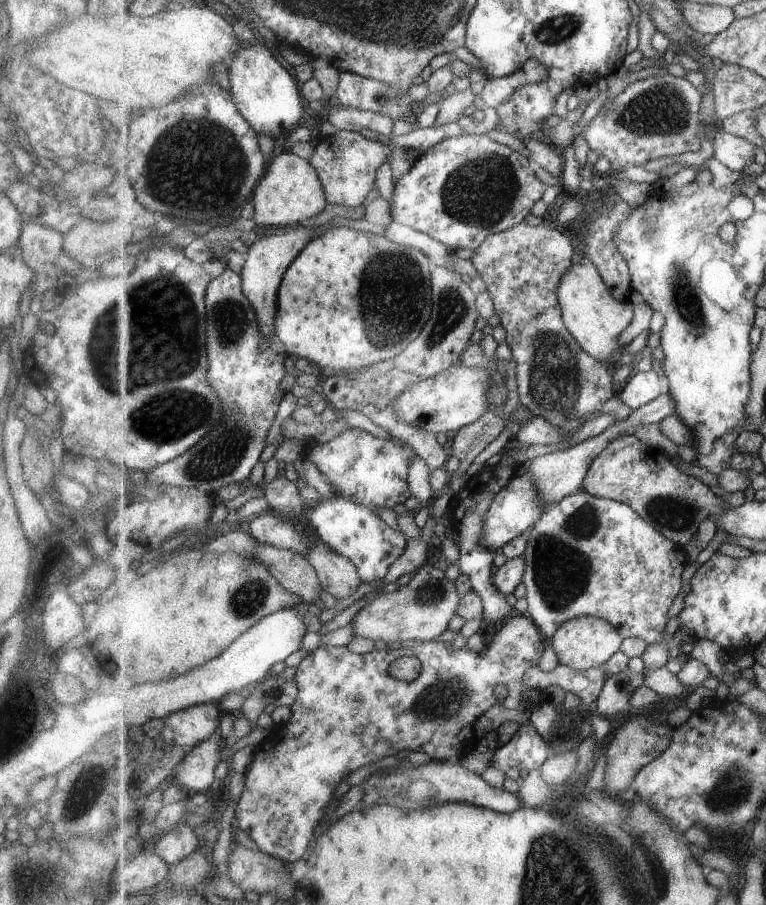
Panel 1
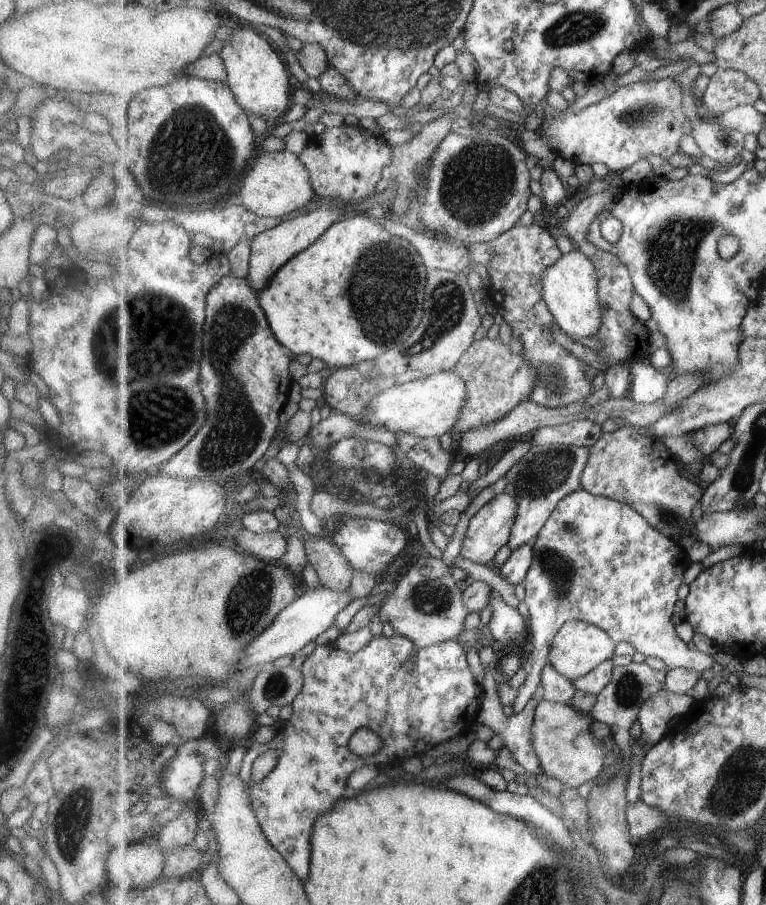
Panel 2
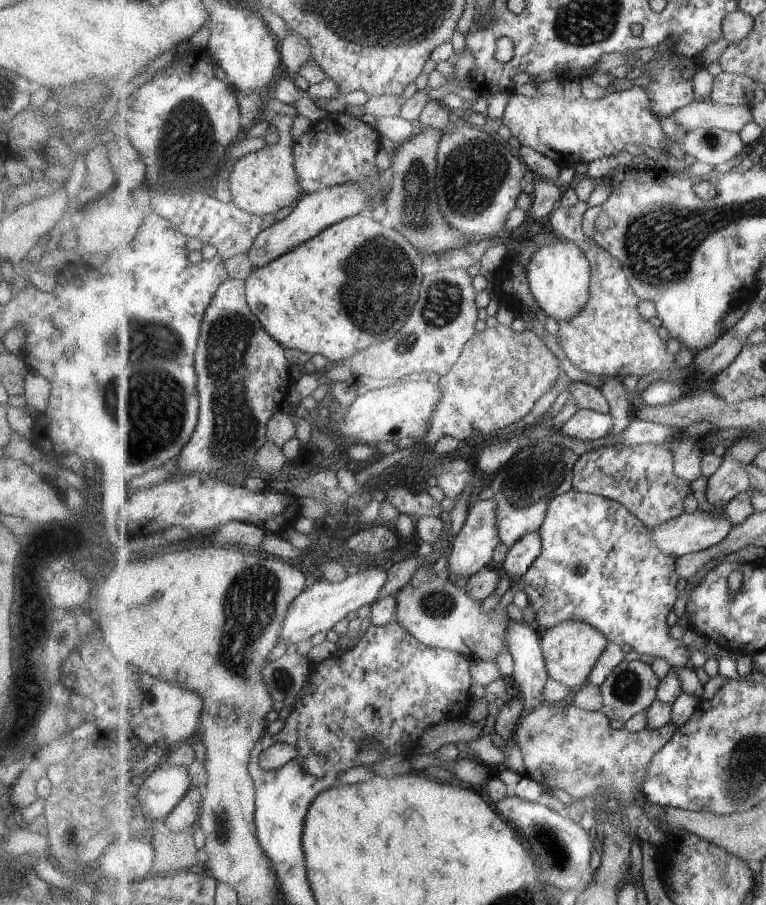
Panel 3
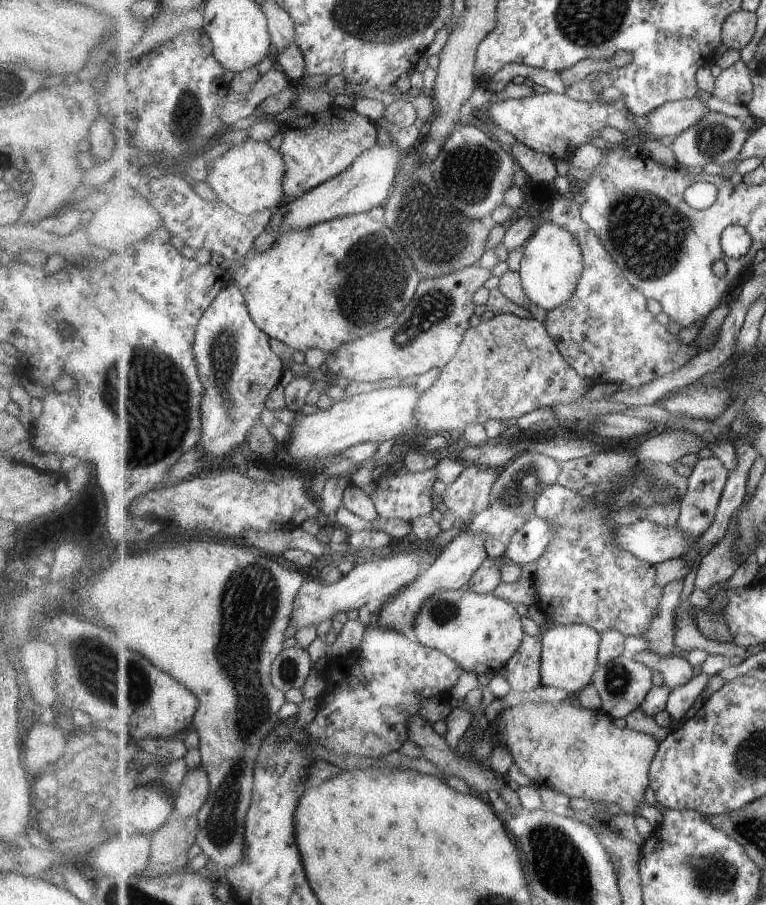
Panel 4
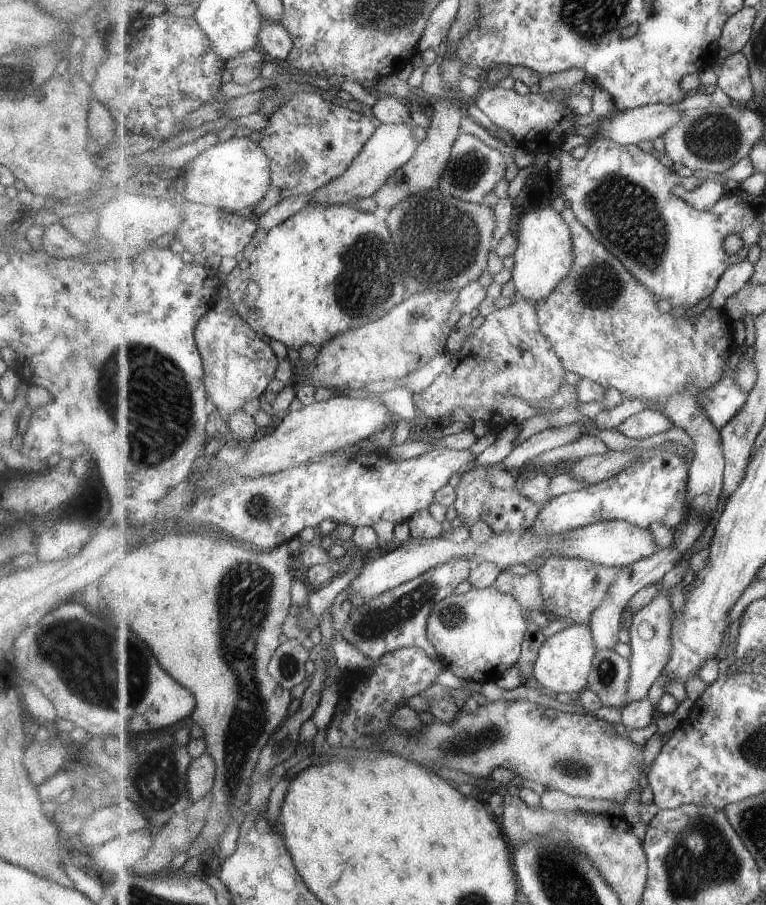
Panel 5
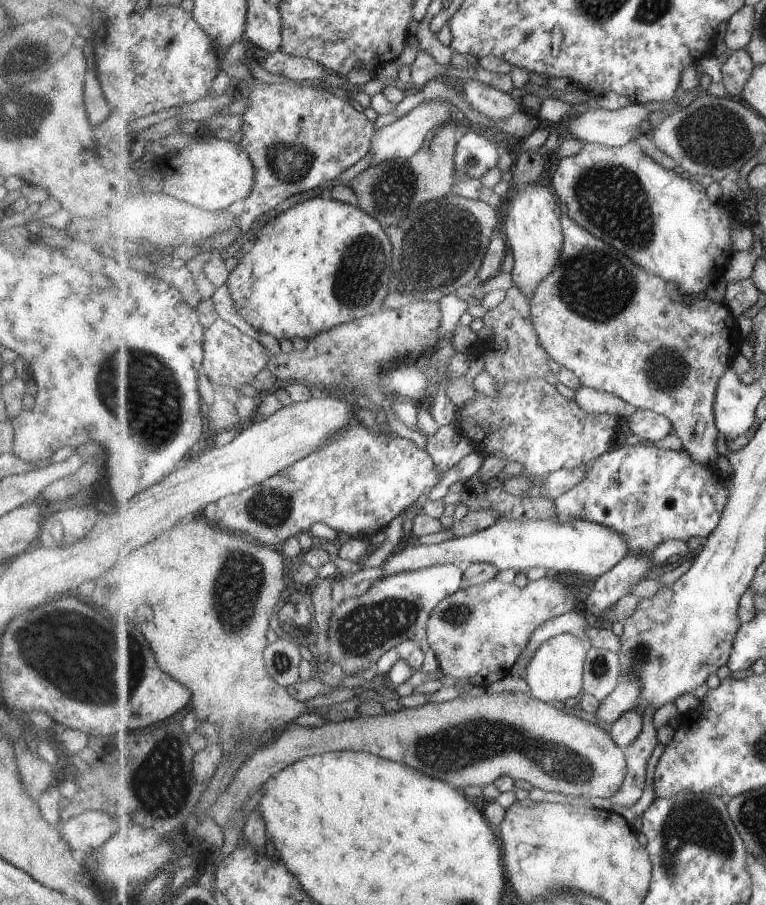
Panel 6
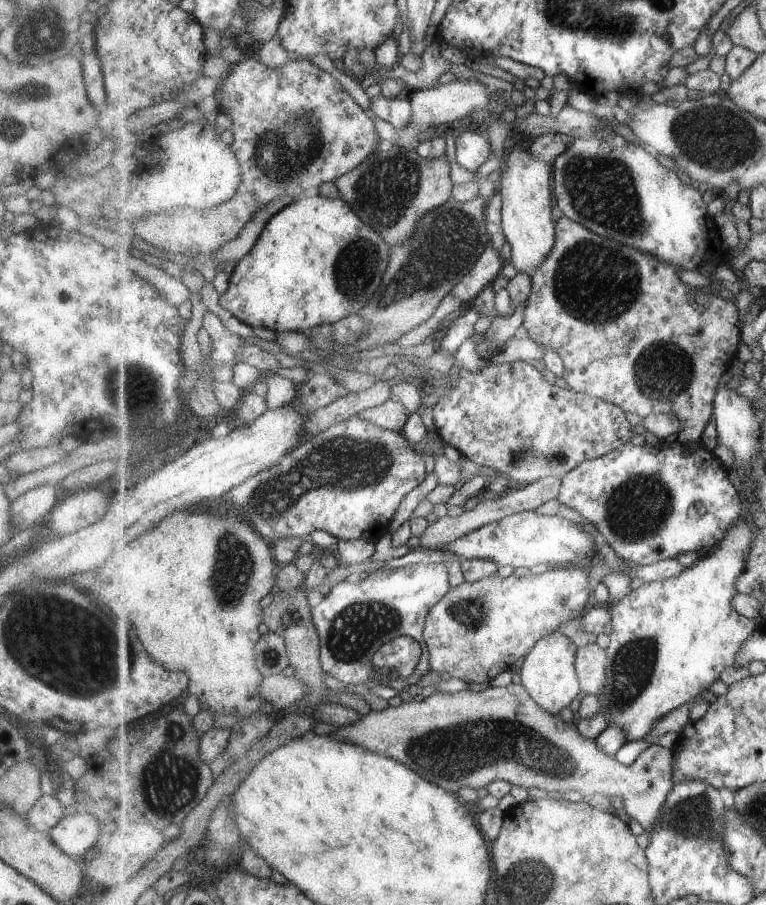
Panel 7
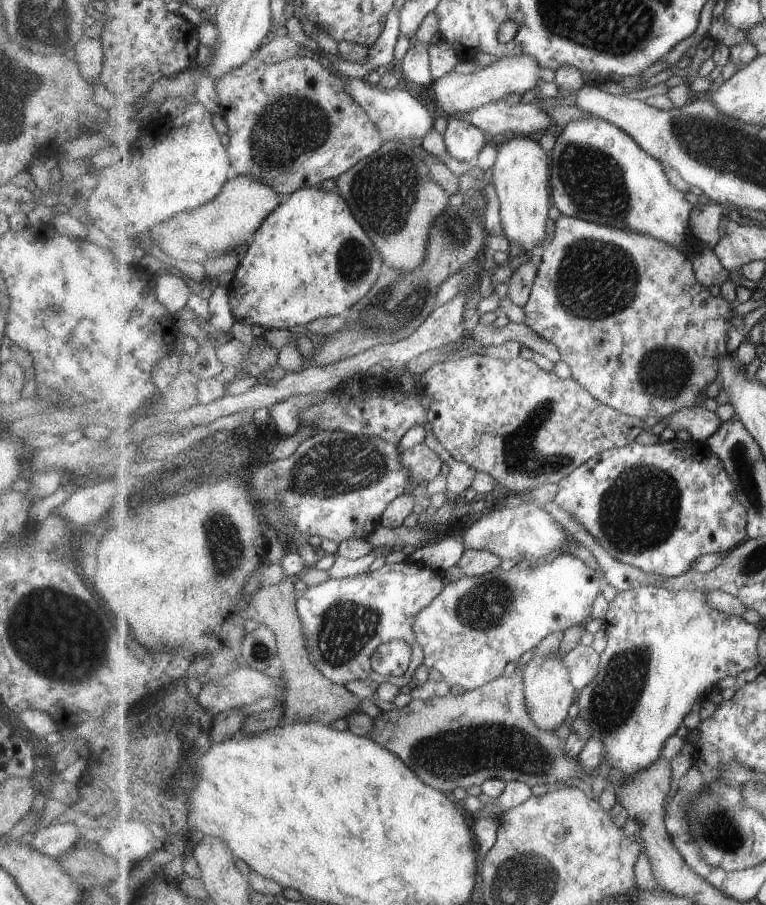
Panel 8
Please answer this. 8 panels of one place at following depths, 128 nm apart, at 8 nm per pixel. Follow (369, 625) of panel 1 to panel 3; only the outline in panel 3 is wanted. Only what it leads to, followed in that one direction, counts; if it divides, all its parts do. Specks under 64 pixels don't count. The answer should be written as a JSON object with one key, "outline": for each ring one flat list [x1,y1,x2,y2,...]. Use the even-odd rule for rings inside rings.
{"outline":[[435,561,431,562,423,562,417,568,415,572,410,574,410,581,401,588,397,592,397,622,409,632,409,634,412,634,416,639,418,639,419,642,422,642,425,644,425,646,430,646,431,648,439,648,443,650,455,650,459,651,459,654,466,655,467,658,470,660,474,657,479,660,479,658,483,658,483,660,496,660,497,656,507,648,507,630,509,630,510,622,511,622,511,616,509,616,509,610,507,610,506,607,499,608,495,607,491,612,485,612,483,610,483,604,481,602,477,602,474,598,471,598,470,594,467,594,467,590,465,590,465,587,457,586,457,584,453,584,451,580,449,580,449,576,447,572,435,572,433,570,433,564]]}

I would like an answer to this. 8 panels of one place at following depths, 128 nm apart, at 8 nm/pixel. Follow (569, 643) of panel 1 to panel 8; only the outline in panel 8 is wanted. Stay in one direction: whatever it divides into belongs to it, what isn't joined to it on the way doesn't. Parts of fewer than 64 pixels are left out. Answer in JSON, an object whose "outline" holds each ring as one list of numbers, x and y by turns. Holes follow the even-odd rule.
{"outline":[[565,631,550,634,545,640,540,641,535,648,535,654,524,665,523,678,526,686,527,706,530,707,531,718,543,730,557,730,563,722,569,722,569,706,575,704,578,690,571,682,571,672,566,664,566,655,559,654,563,646]]}

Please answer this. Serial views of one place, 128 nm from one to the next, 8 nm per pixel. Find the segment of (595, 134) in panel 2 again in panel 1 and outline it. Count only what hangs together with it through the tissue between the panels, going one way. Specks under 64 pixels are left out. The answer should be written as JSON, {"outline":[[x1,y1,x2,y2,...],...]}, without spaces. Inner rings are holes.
{"outline":[[669,74,635,82,613,98,606,112,599,112,579,135,591,151,609,160,613,172,628,166,642,167,649,160,665,156,698,152,701,148,699,113,704,100,700,91,689,80]]}

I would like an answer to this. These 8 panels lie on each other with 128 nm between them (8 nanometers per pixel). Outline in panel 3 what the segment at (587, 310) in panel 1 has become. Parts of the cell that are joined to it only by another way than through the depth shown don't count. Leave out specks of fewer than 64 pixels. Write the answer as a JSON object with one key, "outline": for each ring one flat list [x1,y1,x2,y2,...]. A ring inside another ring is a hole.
{"outline":[[558,237,553,244,543,244,531,264,527,266,527,278,531,290,534,291,541,309,557,323,571,322,583,312,583,308,590,301,590,286,593,278,592,266,587,255,570,240]]}

